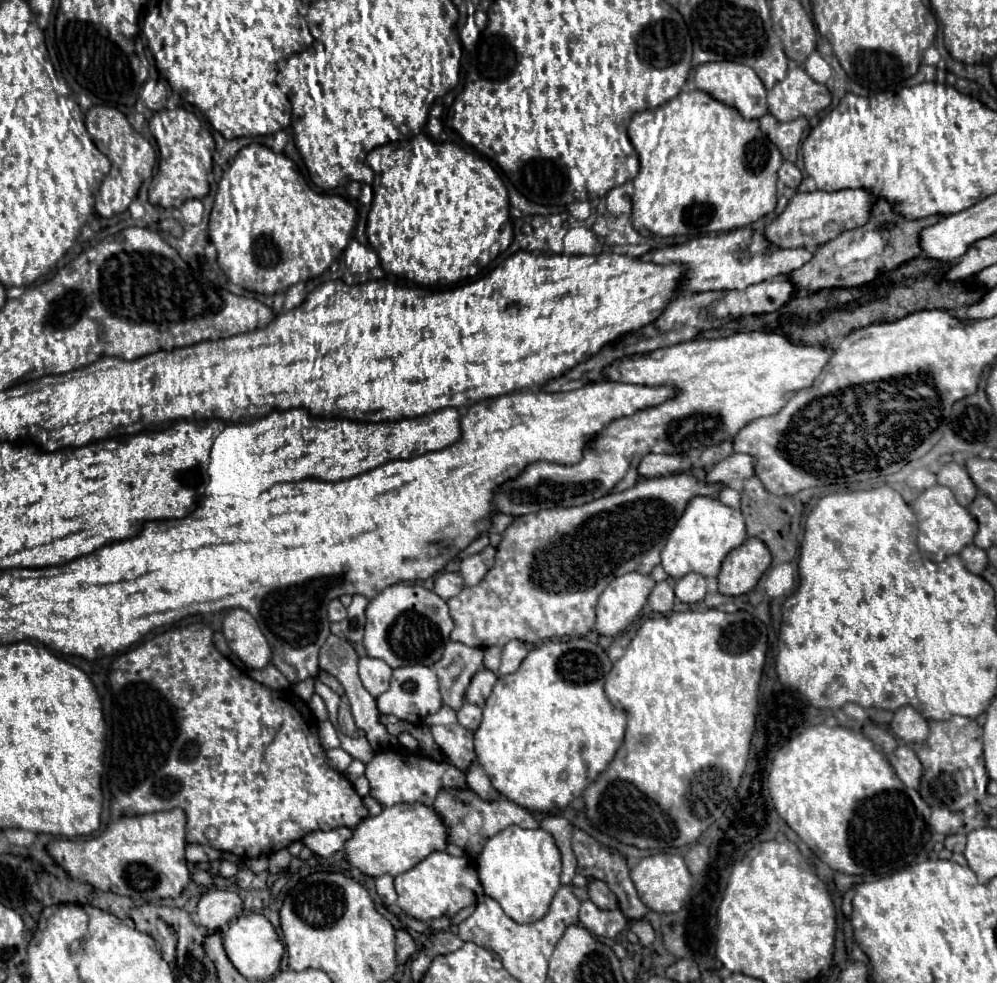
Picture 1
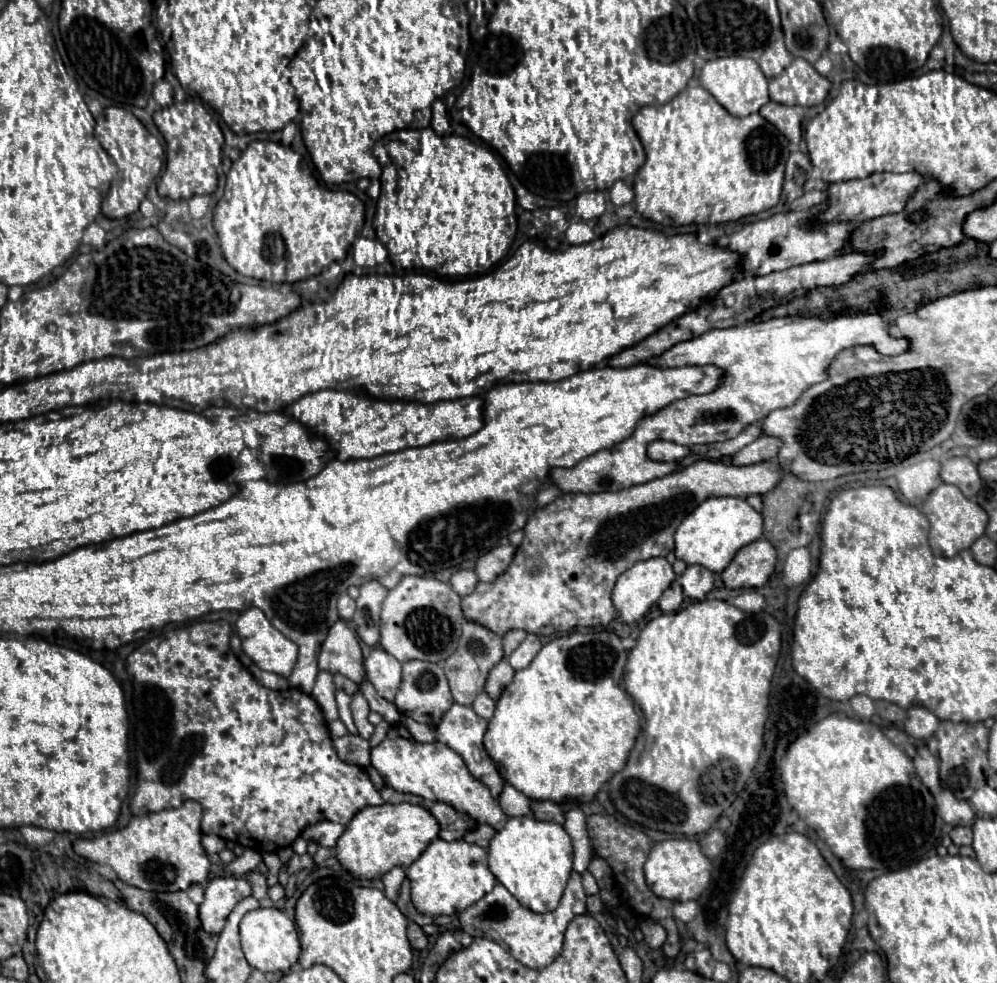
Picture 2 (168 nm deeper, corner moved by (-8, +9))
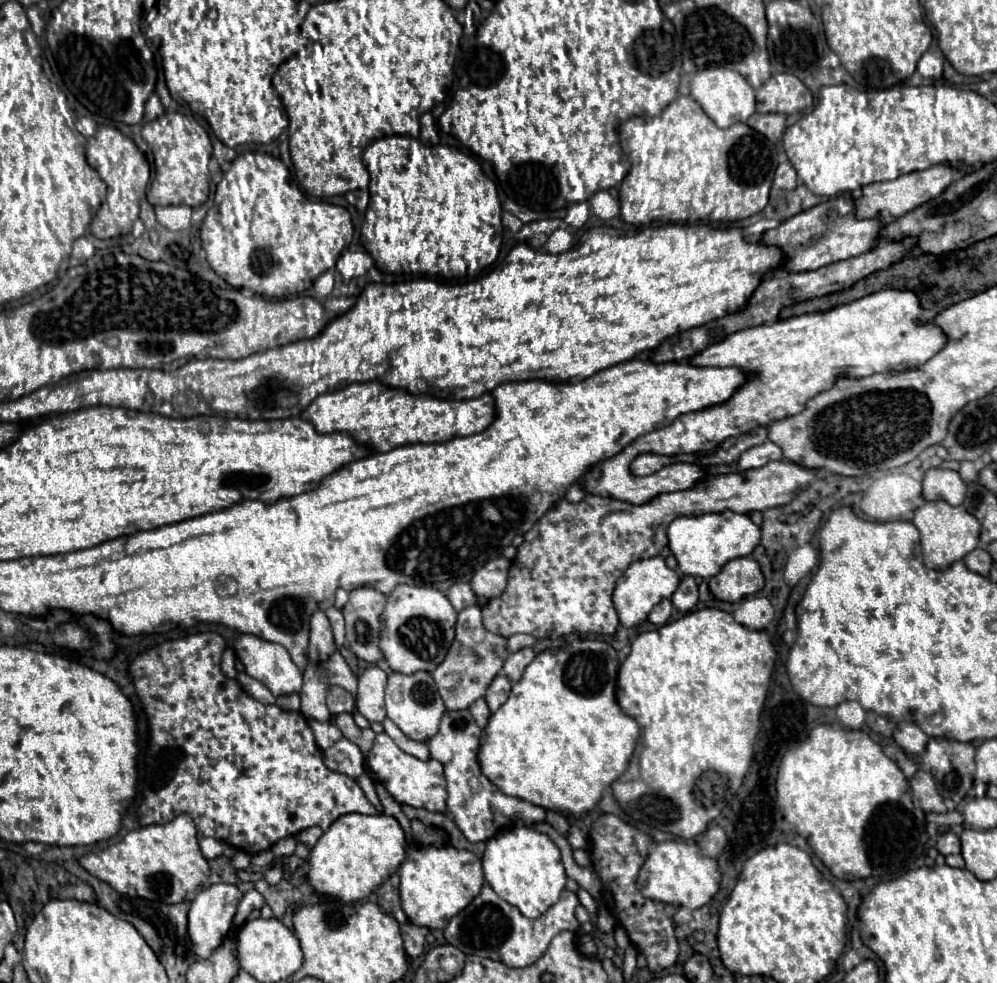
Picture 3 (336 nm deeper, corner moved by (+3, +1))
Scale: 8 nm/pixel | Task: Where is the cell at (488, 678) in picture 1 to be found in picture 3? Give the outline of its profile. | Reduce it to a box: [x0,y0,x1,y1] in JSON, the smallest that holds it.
[485,674,511,712]

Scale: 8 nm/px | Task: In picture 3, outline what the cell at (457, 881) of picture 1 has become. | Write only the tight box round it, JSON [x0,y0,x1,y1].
[399,846,483,928]

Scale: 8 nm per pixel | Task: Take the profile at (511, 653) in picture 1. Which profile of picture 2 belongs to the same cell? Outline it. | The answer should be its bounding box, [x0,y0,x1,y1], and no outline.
[508,634,542,670]

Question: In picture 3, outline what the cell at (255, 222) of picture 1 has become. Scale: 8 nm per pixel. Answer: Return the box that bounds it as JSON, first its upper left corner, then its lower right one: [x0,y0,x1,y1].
[201,152,353,298]

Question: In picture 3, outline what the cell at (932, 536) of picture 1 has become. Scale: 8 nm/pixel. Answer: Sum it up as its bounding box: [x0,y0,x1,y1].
[913,500,981,568]

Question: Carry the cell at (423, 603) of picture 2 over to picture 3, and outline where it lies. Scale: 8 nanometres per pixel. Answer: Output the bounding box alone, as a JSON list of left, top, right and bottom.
[379,584,455,674]

